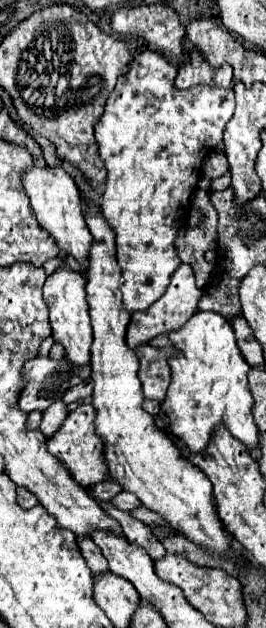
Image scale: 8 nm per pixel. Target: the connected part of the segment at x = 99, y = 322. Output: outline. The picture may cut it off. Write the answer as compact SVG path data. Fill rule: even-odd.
M81 196L81 200L83 200L83 214L87 220L87 226L93 234L93 244L89 250L89 272L87 272L87 302L89 302L89 314L91 314L91 326L93 326L93 346L91 346L93 372L91 372L91 378L95 382L95 390L93 390L93 406L97 410L97 420L95 420L97 424L95 426L97 426L97 436L105 444L105 462L109 464L109 478L119 482L127 492L133 492L141 500L143 506L163 514L165 522L171 528L181 532L191 542L207 548L207 552L233 554L243 560L243 556L239 552L233 552L233 548L231 548L233 540L221 528L223 524L221 524L217 510L213 506L213 486L211 486L209 478L205 474L201 474L199 468L195 468L193 464L187 464L187 460L181 458L181 454L175 448L175 444L171 442L171 438L163 430L157 430L153 426L153 416L141 408L143 392L141 392L141 382L137 378L139 360L137 360L135 352L129 350L129 346L125 342L125 330L127 330L131 314L125 312L123 300L121 300L121 290L119 290L121 270L119 270L119 264L115 258L113 228L101 216L95 202L91 202L83 196Z

